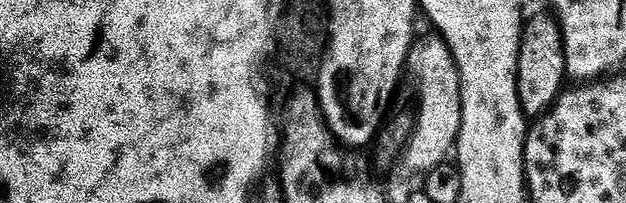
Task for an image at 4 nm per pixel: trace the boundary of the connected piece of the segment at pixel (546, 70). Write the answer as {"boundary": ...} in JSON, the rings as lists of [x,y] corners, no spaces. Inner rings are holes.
{"boundary":[[[551,16],[548,17],[536,17],[533,21],[531,18],[525,24],[524,35],[520,39],[518,95],[525,118],[528,119],[543,118],[560,100],[565,88],[563,85],[566,82],[568,64],[564,58],[564,36],[560,34],[559,24]]]}

